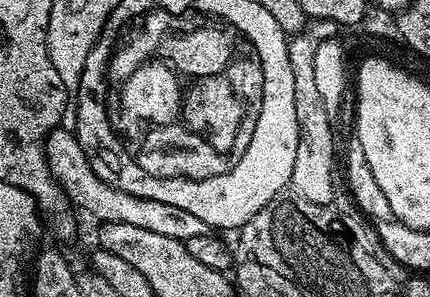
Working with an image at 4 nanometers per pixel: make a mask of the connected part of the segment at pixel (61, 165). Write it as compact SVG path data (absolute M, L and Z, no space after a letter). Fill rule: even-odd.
M58 126L45 137L45 160L49 163L49 173L61 186L70 201L73 200L85 212L90 212L97 222L128 222L131 226L143 226L143 230L152 230L155 234L164 234L167 238L190 240L199 238L211 231L203 218L190 214L188 210L179 210L179 206L167 206L167 202L155 202L151 198L139 198L127 194L116 183L101 180L94 165L89 165L85 157L86 149L78 142L76 135L65 126Z

